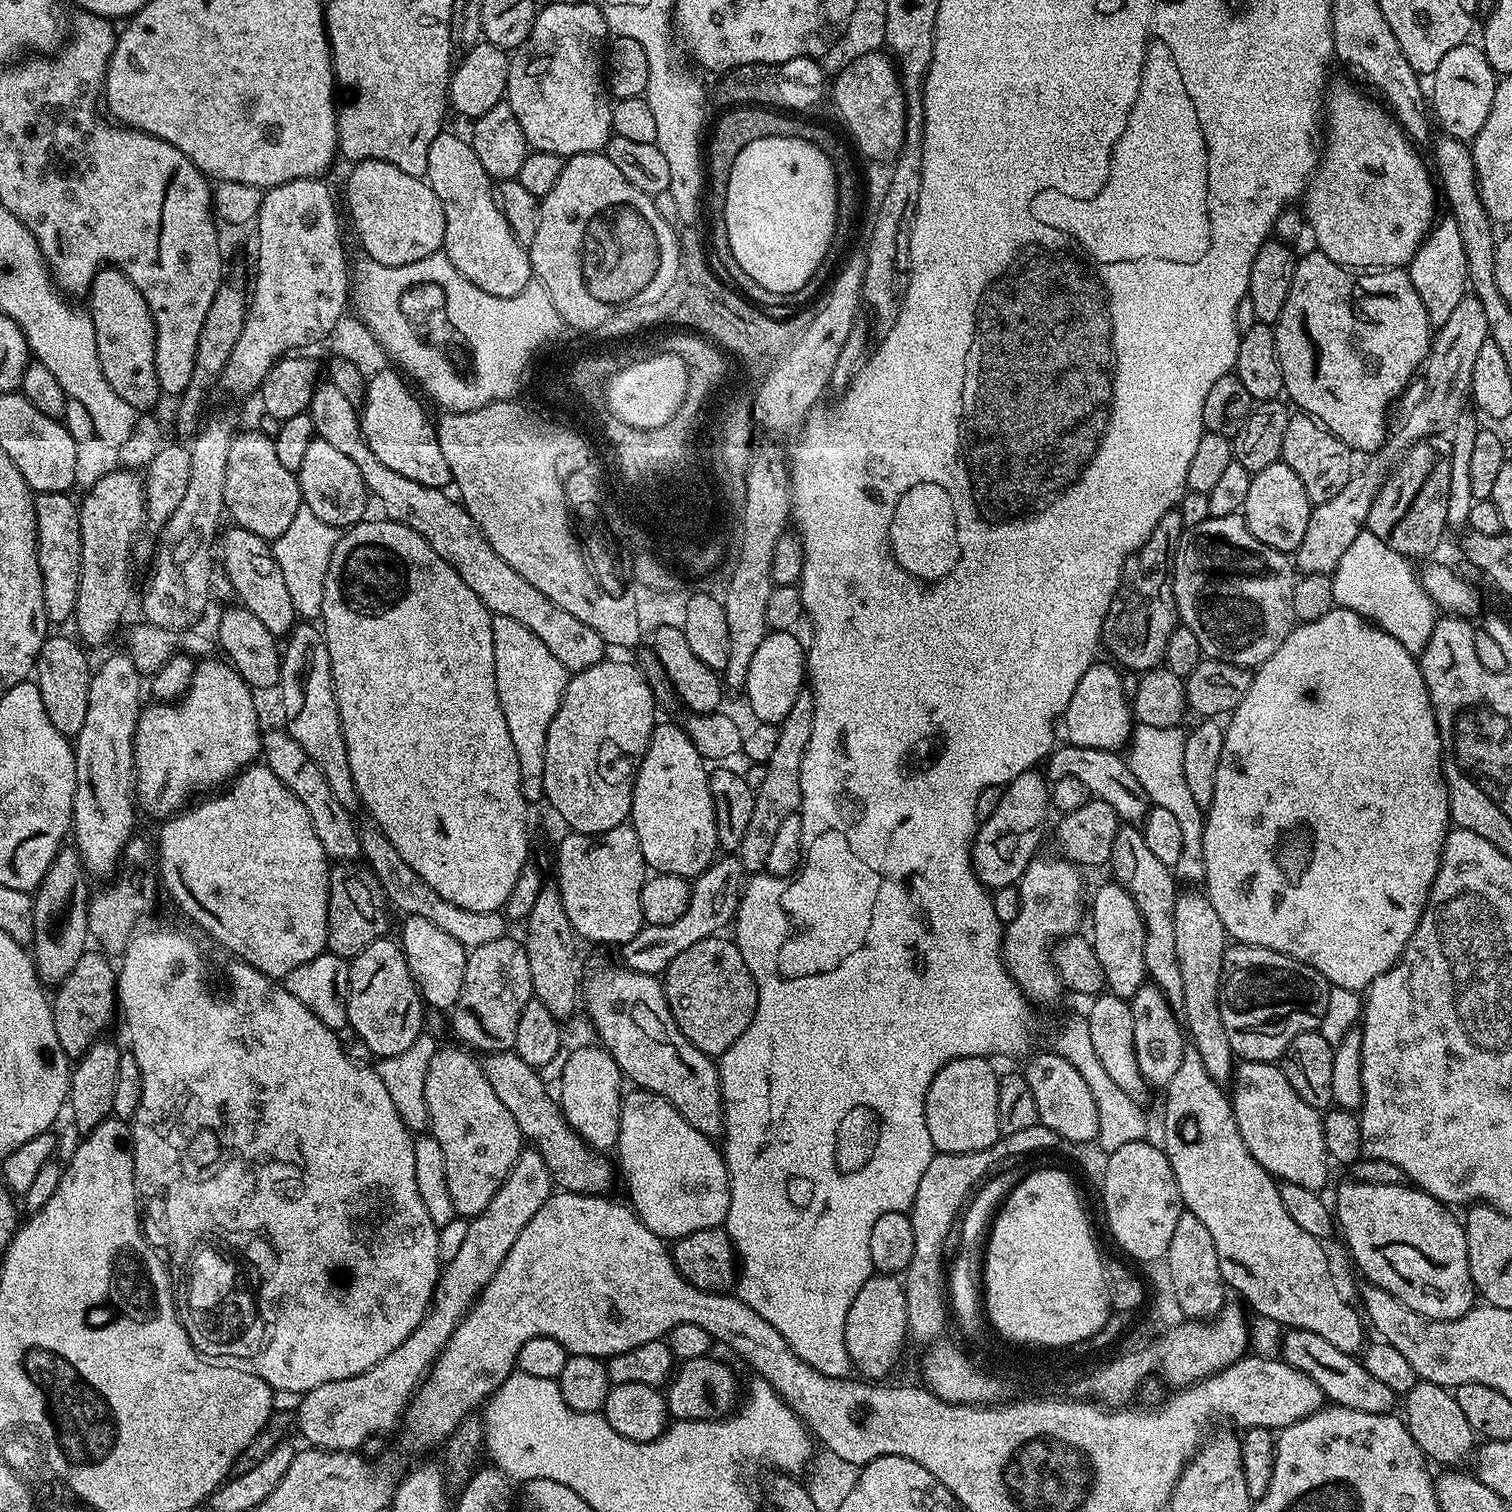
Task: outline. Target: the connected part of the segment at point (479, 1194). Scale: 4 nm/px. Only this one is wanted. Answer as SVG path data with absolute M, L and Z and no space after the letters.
M441 1047L434 1058L430 1058L430 1070L426 1070L430 1134L438 1146L442 1146L442 1158L446 1158L446 1186L460 1218L477 1216L490 1206L490 1198L498 1194L522 1151L518 1122L514 1122L510 1110L502 1106L498 1094L494 1094L494 1086L486 1082L481 1061L472 1056L456 1048Z

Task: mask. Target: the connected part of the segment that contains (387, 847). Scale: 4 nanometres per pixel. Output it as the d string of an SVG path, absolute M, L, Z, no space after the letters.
M375 826L360 828L360 855L363 863L371 868L372 873L378 878L380 888L384 891L385 901L391 907L393 904L400 914L426 918L434 922L434 926L446 930L446 934L450 934L450 938L455 938L466 950L486 946L486 942L494 942L506 935L506 928L504 928L506 917L503 911L462 910L462 906L454 906L454 902L446 902L446 898L442 898L438 890L434 890L434 886L426 886L426 882L422 882L422 878L418 878L418 874L410 870L410 865L404 861L402 854L394 850L390 838L386 838L386 834L379 828Z

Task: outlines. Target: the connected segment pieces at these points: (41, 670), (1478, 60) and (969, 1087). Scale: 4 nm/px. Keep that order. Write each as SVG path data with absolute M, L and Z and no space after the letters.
M49 635L39 656L36 657L34 683L42 694L42 706L46 706L46 715L50 717L54 730L58 730L58 734L63 736L75 738L86 719L93 669L88 668L88 660L84 657L85 649L72 636L71 638Z
M1472 43L1454 46L1454 50L1449 50L1442 62L1438 62L1438 70L1430 74L1430 112L1435 123L1436 120L1440 123L1439 131L1465 142L1471 142L1486 123L1486 114L1490 114L1498 83L1498 73L1490 66L1483 47Z
M967 1056L952 1060L930 1082L930 1090L926 1094L926 1130L930 1130L932 1146L936 1152L953 1152L954 1154L966 1154L986 1150L994 1146L1002 1133L998 1122L998 1086L1000 1076L992 1069L993 1061L982 1056Z

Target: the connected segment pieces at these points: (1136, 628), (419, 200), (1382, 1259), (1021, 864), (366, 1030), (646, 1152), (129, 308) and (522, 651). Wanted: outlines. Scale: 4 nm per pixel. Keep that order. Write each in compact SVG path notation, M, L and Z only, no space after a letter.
M1179 511L1162 514L1148 541L1126 558L1120 585L1110 602L1110 610L1106 610L1106 618L1100 631L1103 651L1108 651L1113 656L1109 657L1121 669L1143 674L1164 663L1166 642L1170 642L1170 634L1178 626L1172 593L1172 563L1176 543L1182 538L1184 529Z
M361 160L351 168L348 212L367 259L382 262L382 266L410 266L410 262L430 258L443 249L446 214L427 179L406 174L406 170L381 160Z
M1351 1178L1336 1192L1334 1220L1344 1231L1344 1240L1369 1284L1376 1284L1404 1303L1407 1308L1428 1319L1450 1320L1462 1318L1473 1306L1478 1293L1472 1287L1470 1266L1466 1254L1464 1226L1451 1216L1449 1209L1415 1186L1404 1184L1371 1184Z
M1043 771L1023 772L1006 785L998 802L998 810L994 810L994 814L990 814L990 818L983 820L977 827L976 839L972 842L972 871L985 888L1008 888L1020 881L1028 863L1041 851L1040 843L1044 840L1044 823L1048 820L1048 812L1050 813L1050 784Z
M381 938L370 942L366 950L351 957L348 966L348 1028L356 1031L356 1036L376 1055L376 1058L402 1054L402 1050L410 1050L416 1039L422 1035L420 1028L424 1024L426 1005L420 998L414 978L408 969L404 952L395 939Z
M632 1090L623 1097L620 1105L620 1136L616 1139L615 1151L620 1152L618 1172L624 1175L628 1187L627 1199L633 1212L648 1229L668 1242L675 1242L698 1230L710 1230L723 1225L730 1206L728 1166L721 1149L716 1148L709 1137L704 1136L669 1100L653 1092Z
M105 266L92 279L92 287L86 293L86 311L92 317L92 325L96 331L98 346L98 362L102 366L102 374L106 374L106 382L122 398L122 402L130 402L137 413L147 413L162 400L160 383L154 366L156 353L156 327L154 318L146 306L146 298L126 278L126 274L118 268Z
M506 615L493 616L495 680L499 705L518 756L520 789L525 803L544 797L546 734L570 679L568 668L526 626Z

